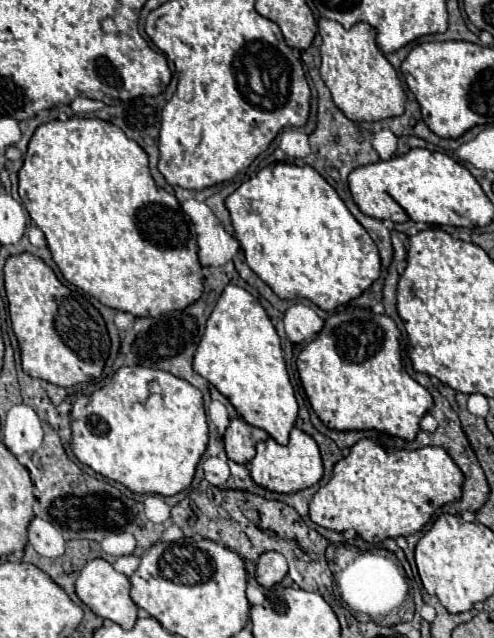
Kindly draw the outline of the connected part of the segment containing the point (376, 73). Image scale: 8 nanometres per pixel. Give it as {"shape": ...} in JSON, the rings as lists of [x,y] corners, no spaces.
{"shape":[[[319,19],[321,45],[321,77],[333,95],[335,105],[351,121],[379,121],[397,117],[405,111],[405,91],[401,81],[375,45],[377,31],[369,23],[357,23],[351,29],[343,29],[337,21]]]}

